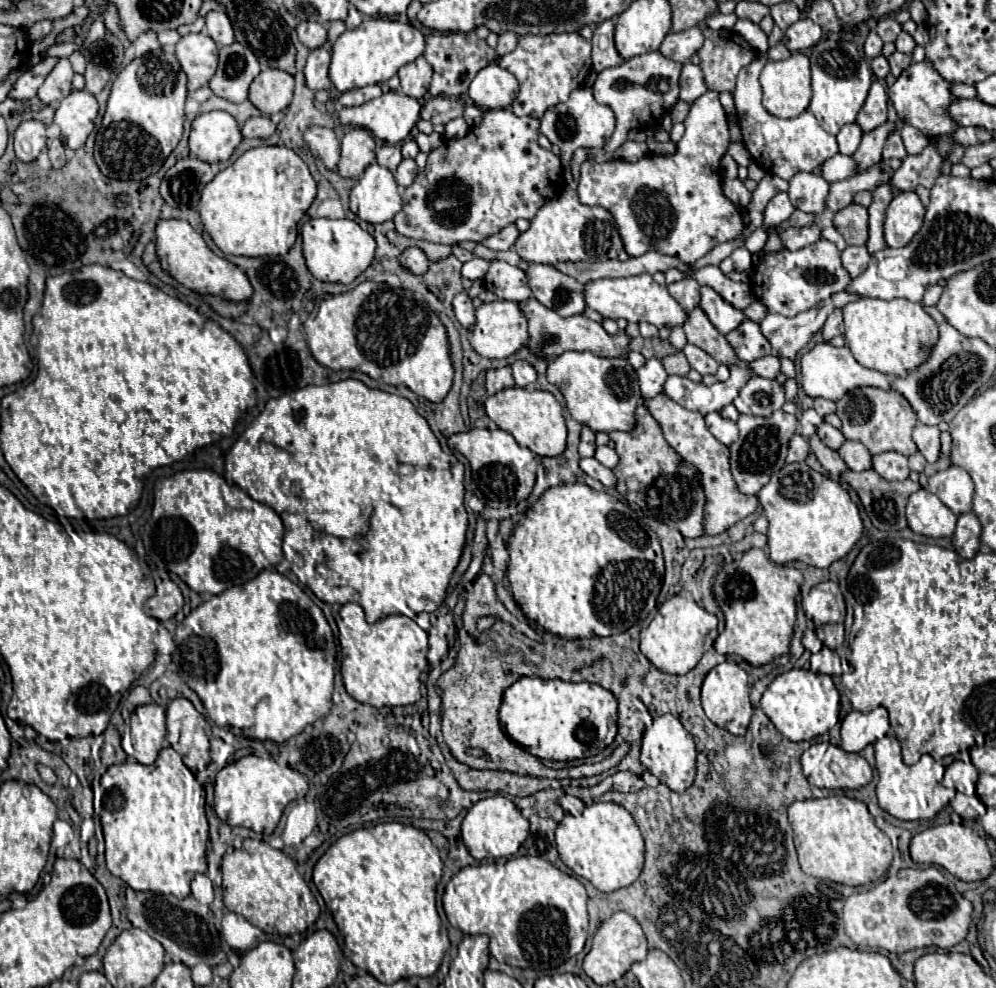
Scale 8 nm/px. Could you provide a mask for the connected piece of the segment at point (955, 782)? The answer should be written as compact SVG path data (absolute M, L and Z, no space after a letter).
M955 760L946 767L942 784L947 788L972 796L976 793L978 776L979 773L972 763Z

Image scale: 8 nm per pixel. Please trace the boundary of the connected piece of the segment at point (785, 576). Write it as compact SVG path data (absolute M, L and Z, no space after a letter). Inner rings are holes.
M762 549L746 551L738 561L724 565L712 583L714 597L726 617L724 631L714 647L722 655L740 655L754 667L786 655L796 623L796 595L804 577L798 569L776 565Z

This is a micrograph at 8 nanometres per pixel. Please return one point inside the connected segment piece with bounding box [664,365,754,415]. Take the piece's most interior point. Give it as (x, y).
(693, 396)

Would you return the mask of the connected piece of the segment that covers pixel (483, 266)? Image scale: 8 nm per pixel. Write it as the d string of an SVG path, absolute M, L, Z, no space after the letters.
M474 257L472 261L466 261L462 265L462 277L474 281L474 279L482 279L486 275L486 269L490 267L490 261L486 259L480 259L480 257Z

